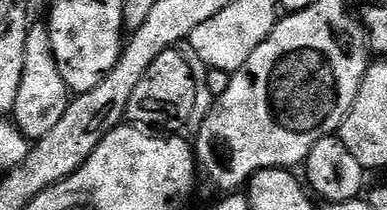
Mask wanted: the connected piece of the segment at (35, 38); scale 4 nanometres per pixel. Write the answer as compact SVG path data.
M32 22L27 30L25 45L25 69L21 77L21 89L17 104L17 126L28 141L37 141L41 137L49 137L49 133L65 117L65 109L71 104L72 96L65 85L65 77L61 77L61 69L57 69L57 57L53 53L53 41L46 22Z

